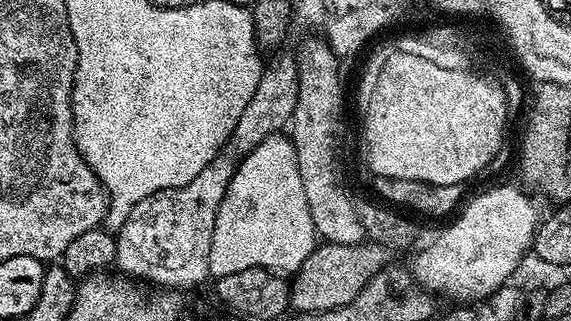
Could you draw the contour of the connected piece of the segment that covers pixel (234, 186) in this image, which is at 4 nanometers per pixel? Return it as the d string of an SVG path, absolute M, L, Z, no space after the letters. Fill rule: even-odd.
M284 135L268 137L251 149L236 167L214 223L208 272L218 278L258 267L271 269L277 275L292 275L316 250L317 244L316 224L310 219L310 203L306 203L306 191L302 191L302 175L298 175L298 159L291 140Z

